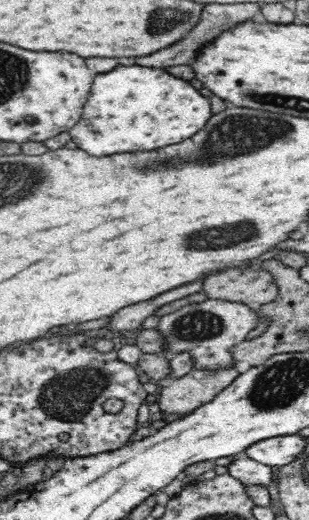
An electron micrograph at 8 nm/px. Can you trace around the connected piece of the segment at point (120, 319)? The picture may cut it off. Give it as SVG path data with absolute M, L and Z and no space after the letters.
M194 282L194 284L190 284L190 286L182 286L182 288L176 288L176 290L172 290L172 292L160 294L160 296L148 300L148 302L132 304L132 306L128 306L128 308L122 308L122 310L114 312L112 318L108 318L105 328L106 330L113 330L114 332L135 331L141 328L142 321L147 316L150 316L150 314L153 314L155 308L198 291L201 292L201 282Z

